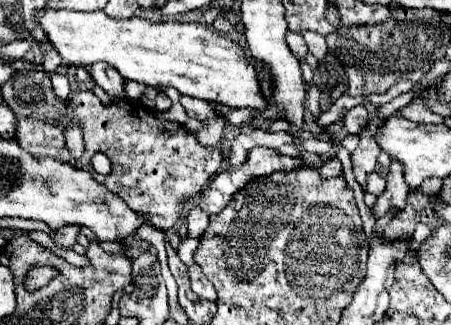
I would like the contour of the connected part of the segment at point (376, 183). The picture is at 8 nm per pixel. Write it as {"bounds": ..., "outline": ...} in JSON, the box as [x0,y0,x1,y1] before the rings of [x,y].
{"bounds":[368,172,386,196],"outline":[[[376,172],[370,174],[368,178],[368,192],[374,194],[374,196],[380,196],[384,192],[384,186],[386,186],[386,180],[382,176],[378,176]]]}

